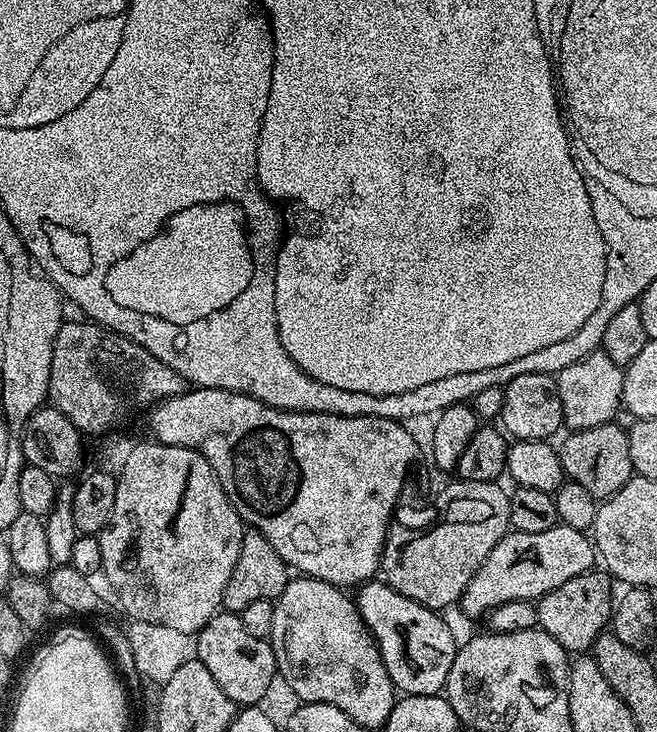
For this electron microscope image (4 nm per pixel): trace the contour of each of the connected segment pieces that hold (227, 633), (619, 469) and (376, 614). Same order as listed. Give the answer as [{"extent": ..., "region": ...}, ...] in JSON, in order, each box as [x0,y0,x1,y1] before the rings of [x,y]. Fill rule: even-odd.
[{"extent":[195,610,277,706],"region":[[[221,610],[206,622],[202,631],[195,633],[196,655],[210,670],[214,682],[222,686],[222,690],[238,706],[256,706],[260,699],[272,688],[272,679],[277,679],[276,655],[271,643],[262,638],[254,638],[242,626],[239,615],[235,612]]]},{"extent":[558,422,634,498],"region":[[[615,422],[568,434],[558,451],[565,477],[570,478],[571,483],[590,490],[590,494],[597,498],[607,498],[622,490],[634,475],[628,433]]]},{"extent":[354,578,458,696],"region":[[[373,578],[367,584],[359,585],[354,596],[356,609],[360,612],[360,620],[364,627],[372,633],[378,650],[382,654],[382,662],[390,674],[393,686],[404,696],[438,696],[444,692],[444,683],[448,680],[450,666],[454,666],[458,639],[452,628],[443,620],[439,611],[422,606],[394,590],[389,584]]]}]

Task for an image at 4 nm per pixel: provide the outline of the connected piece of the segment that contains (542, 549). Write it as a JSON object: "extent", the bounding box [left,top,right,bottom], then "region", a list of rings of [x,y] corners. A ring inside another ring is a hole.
{"extent":[458,523,594,617],"region":[[[557,523],[555,528],[542,534],[526,534],[515,530],[509,531],[490,550],[486,562],[478,566],[474,578],[460,595],[458,608],[468,616],[487,617],[502,602],[515,600],[531,600],[533,602],[546,595],[550,590],[562,586],[562,582],[570,582],[570,578],[578,578],[578,574],[589,571],[594,564],[594,545],[585,533],[574,530],[570,526]]]}

